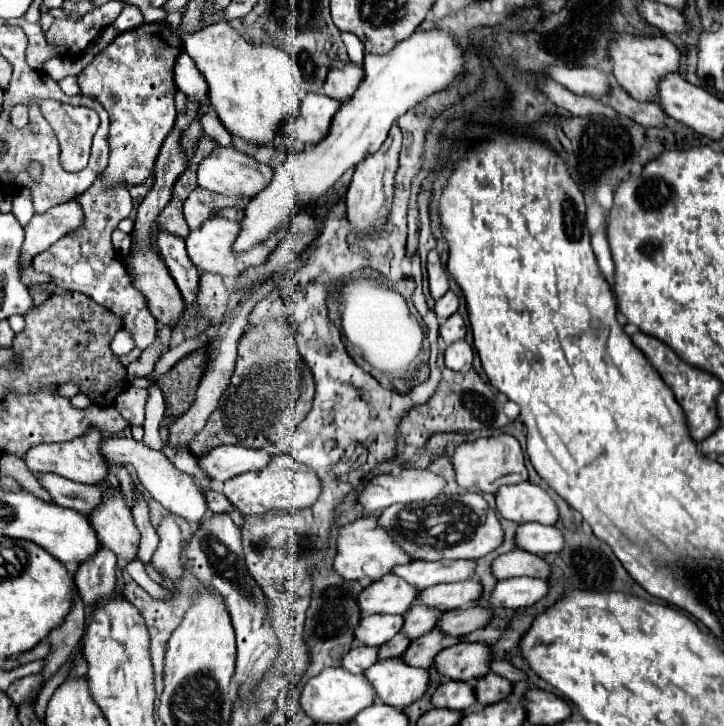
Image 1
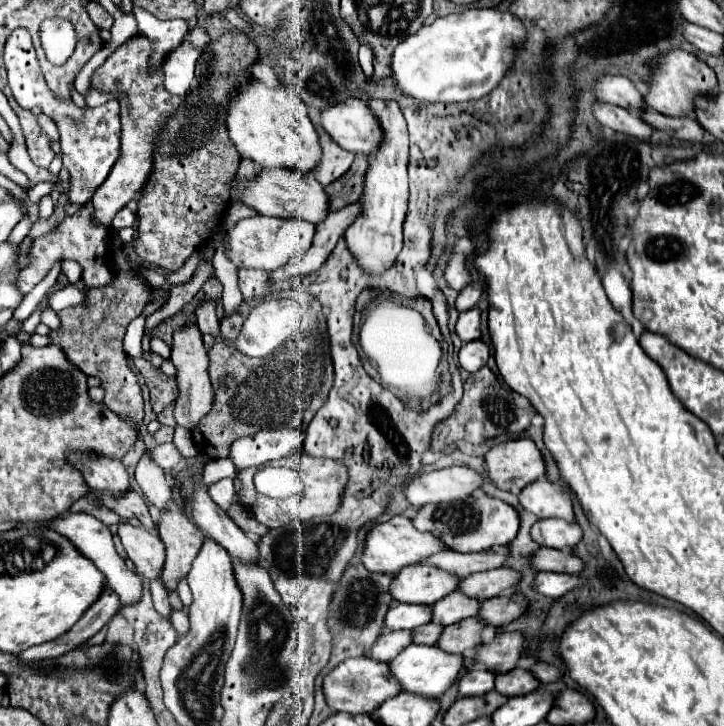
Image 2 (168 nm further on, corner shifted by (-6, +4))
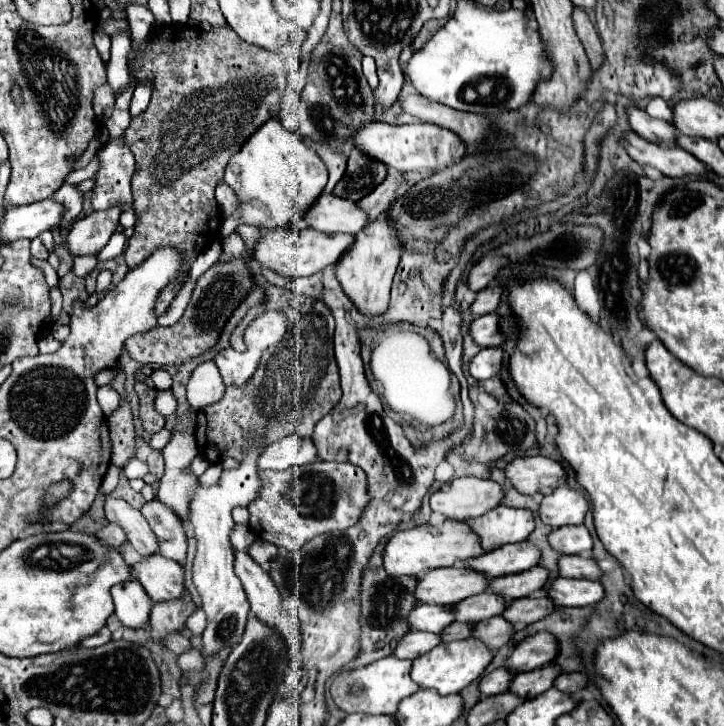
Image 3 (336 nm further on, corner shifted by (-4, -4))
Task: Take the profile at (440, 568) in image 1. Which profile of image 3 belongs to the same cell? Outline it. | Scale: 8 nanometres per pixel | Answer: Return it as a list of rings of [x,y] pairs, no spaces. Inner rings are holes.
[[[521,541],[521,543],[509,543],[495,551],[483,553],[481,557],[469,559],[465,565],[495,579],[501,575],[527,571],[527,569],[535,567],[539,563],[539,559],[541,559],[539,547],[533,545],[531,541]]]

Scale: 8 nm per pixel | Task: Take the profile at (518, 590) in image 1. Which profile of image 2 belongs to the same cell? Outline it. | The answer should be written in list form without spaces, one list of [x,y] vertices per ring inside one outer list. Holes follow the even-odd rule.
[[[539,573],[535,577],[533,589],[545,597],[557,599],[579,585],[579,577],[563,575],[563,573]]]

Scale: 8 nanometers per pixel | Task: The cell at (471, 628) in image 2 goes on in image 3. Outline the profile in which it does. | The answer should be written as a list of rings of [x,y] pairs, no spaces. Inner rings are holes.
[[[501,615],[493,619],[485,619],[475,627],[477,629],[473,629],[473,637],[481,639],[491,651],[497,651],[499,647],[507,645],[515,635],[515,627],[509,621],[505,621]]]

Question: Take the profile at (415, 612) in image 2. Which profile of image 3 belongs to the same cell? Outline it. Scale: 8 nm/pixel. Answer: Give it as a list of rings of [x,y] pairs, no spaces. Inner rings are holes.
[[[417,605],[409,615],[411,629],[417,631],[429,631],[429,633],[441,633],[445,625],[453,623],[453,611],[451,607],[437,607],[437,605]]]

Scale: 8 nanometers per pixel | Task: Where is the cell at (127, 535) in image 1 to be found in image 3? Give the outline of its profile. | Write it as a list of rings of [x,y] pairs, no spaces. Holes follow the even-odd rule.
[[[163,555],[145,557],[141,563],[133,565],[135,579],[143,585],[147,595],[155,601],[175,601],[181,593],[187,593],[185,587],[185,569]]]

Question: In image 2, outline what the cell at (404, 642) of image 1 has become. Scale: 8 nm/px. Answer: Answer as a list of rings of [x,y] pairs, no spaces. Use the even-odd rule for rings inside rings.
[[[427,623],[427,625],[421,625],[419,629],[413,629],[411,635],[413,635],[413,643],[419,643],[419,645],[435,645],[439,635],[441,635],[441,625],[433,625],[433,623]]]

